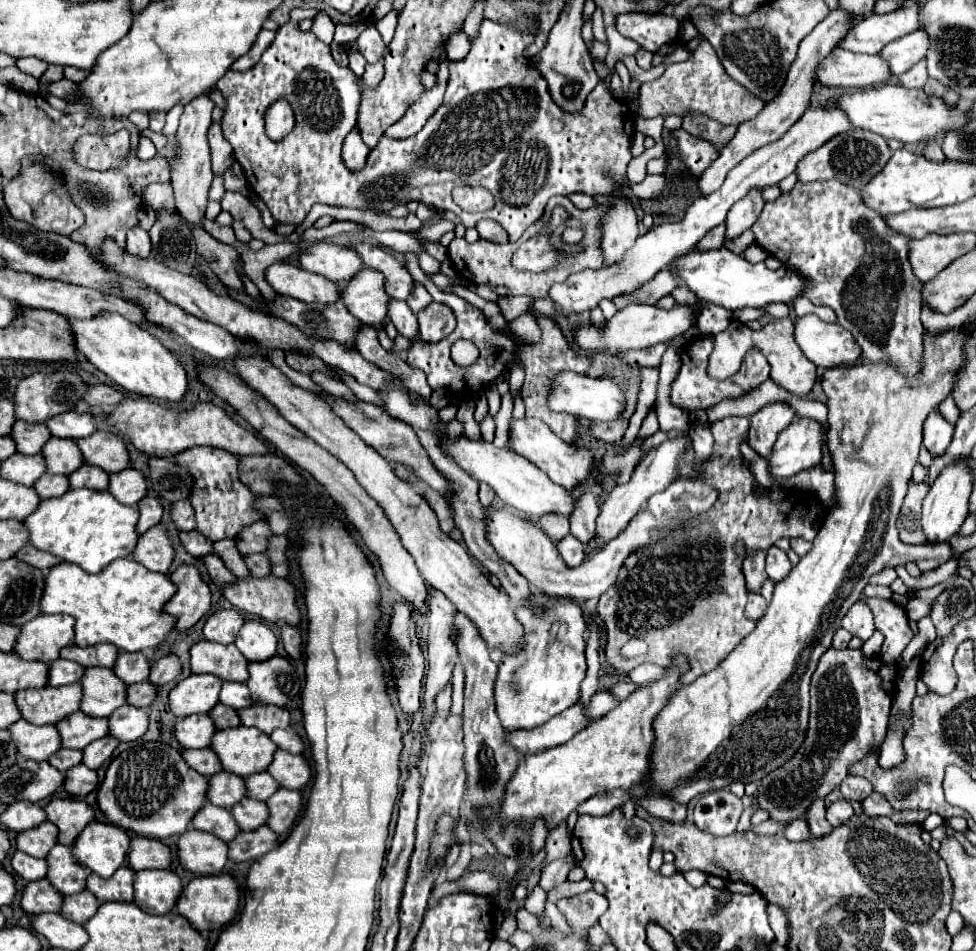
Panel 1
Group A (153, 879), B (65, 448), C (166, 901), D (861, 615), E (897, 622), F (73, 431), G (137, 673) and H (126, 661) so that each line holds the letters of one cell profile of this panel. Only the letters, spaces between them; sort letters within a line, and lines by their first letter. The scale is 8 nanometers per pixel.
A C
B
D
E
F
G H

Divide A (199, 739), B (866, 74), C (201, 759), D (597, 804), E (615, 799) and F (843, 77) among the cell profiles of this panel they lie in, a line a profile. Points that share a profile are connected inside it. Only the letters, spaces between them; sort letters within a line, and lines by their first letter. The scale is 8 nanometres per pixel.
A
B F
C
D E

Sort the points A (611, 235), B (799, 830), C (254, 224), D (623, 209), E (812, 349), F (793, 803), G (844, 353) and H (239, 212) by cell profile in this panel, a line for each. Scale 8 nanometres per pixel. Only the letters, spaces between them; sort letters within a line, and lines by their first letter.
A D
B
C H
E G
F

